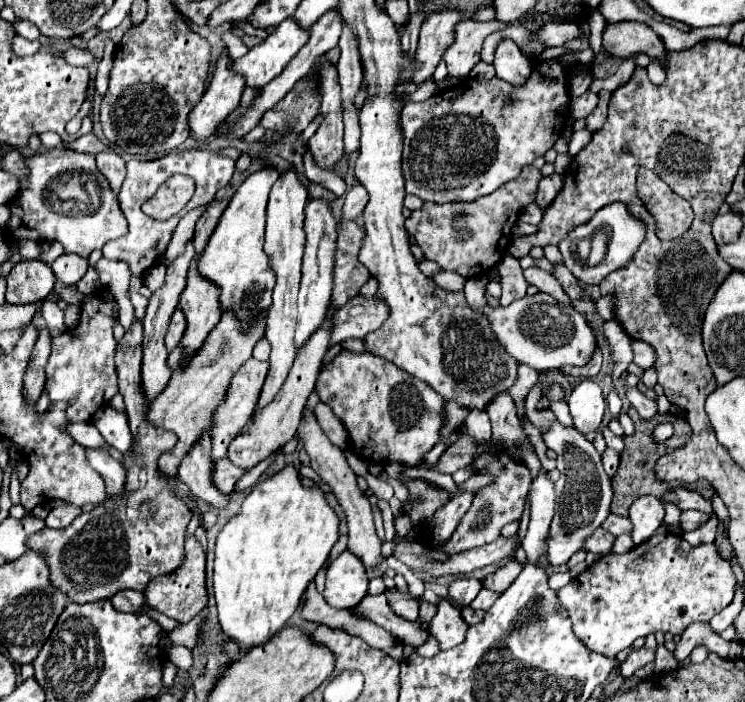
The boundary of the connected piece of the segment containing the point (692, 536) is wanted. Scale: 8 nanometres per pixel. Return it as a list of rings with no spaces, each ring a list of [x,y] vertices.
[[[707,520],[707,522],[705,522],[703,526],[699,526],[697,530],[685,532],[683,538],[685,538],[691,546],[713,542],[713,540],[715,540],[715,526],[717,526],[717,520]]]

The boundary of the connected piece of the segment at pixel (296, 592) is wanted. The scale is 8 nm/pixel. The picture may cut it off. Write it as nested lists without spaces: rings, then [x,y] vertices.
[[[287,466],[277,476],[255,484],[251,494],[245,498],[239,514],[233,516],[217,536],[213,588],[219,610],[219,624],[223,632],[239,646],[247,648],[263,646],[275,634],[279,634],[285,622],[299,608],[309,582],[325,564],[337,538],[339,518],[325,502],[321,490],[305,490],[301,486],[299,474],[293,466]]]

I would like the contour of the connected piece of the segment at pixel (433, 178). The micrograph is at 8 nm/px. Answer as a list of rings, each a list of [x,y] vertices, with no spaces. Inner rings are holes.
[[[551,58],[545,62],[537,62],[531,66],[531,74],[525,84],[513,86],[501,78],[491,78],[491,80],[481,80],[481,78],[465,78],[457,82],[455,86],[439,92],[437,96],[425,100],[425,102],[407,102],[401,112],[401,124],[403,124],[403,136],[405,136],[405,148],[403,148],[403,176],[405,176],[405,192],[419,196],[421,200],[431,200],[431,202],[473,202],[479,196],[495,192],[499,186],[507,184],[509,180],[517,178],[519,172],[525,166],[531,166],[535,158],[543,156],[549,148],[553,148],[555,140],[561,134],[561,128],[565,126],[565,120],[569,118],[569,74],[571,70],[561,64],[559,58]]]

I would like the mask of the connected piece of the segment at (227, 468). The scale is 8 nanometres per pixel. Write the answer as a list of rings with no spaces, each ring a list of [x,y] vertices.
[[[225,456],[225,458],[217,460],[217,468],[215,468],[213,478],[217,480],[217,488],[221,488],[223,492],[233,492],[235,482],[237,482],[243,474],[247,474],[247,470],[235,466],[235,464]]]

